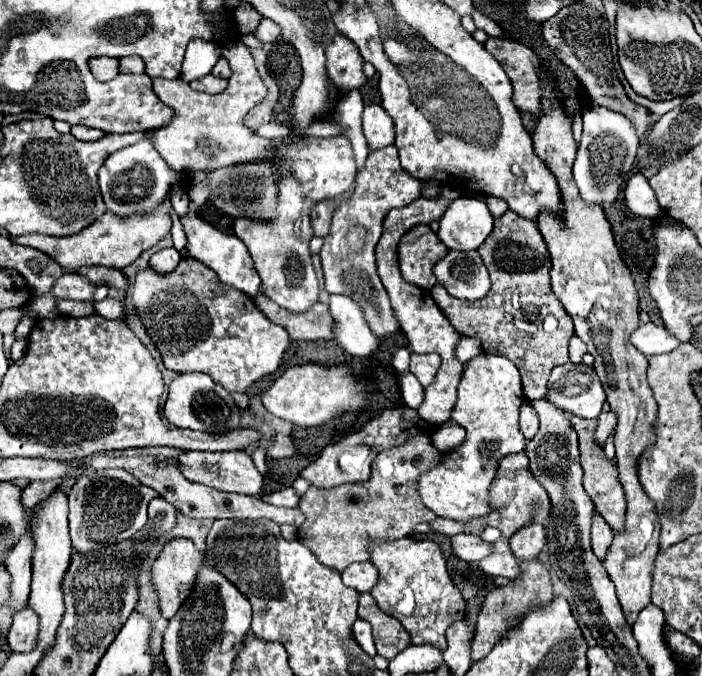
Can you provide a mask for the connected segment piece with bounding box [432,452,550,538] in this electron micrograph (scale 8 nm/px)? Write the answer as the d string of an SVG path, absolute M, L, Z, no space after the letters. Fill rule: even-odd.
M524 452L518 454L510 454L504 456L498 464L496 470L496 478L492 482L490 488L490 506L492 512L486 514L484 518L472 518L468 524L458 524L454 520L446 520L446 518L438 518L432 522L432 528L436 532L442 532L446 536L454 536L458 532L466 532L466 534L480 534L480 530L484 530L486 526L494 526L498 528L504 536L512 536L518 528L522 528L526 522L530 522L532 518L536 522L546 524L548 522L548 494L544 492L544 488L540 488L540 484L536 484L536 480L532 480L532 474L528 472L528 458Z

